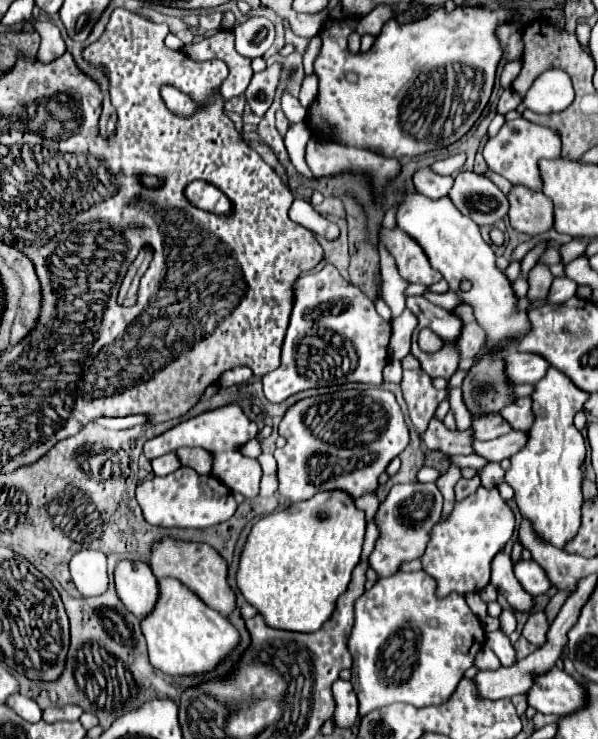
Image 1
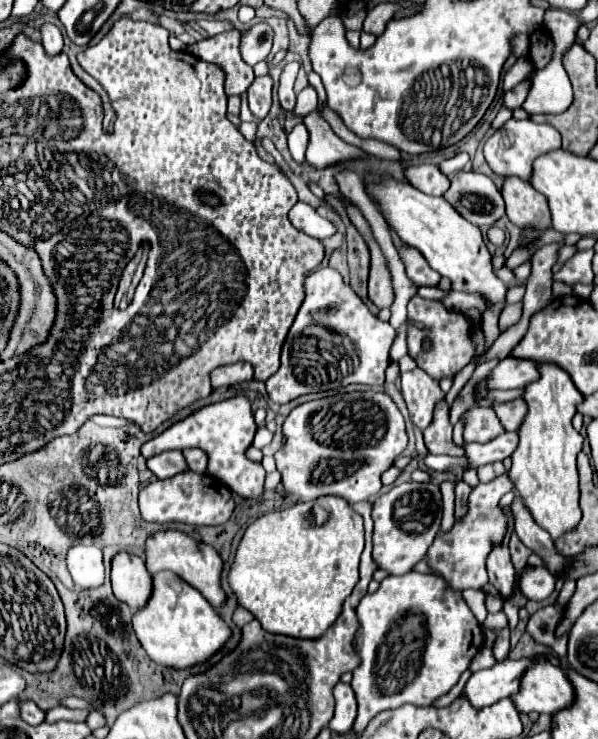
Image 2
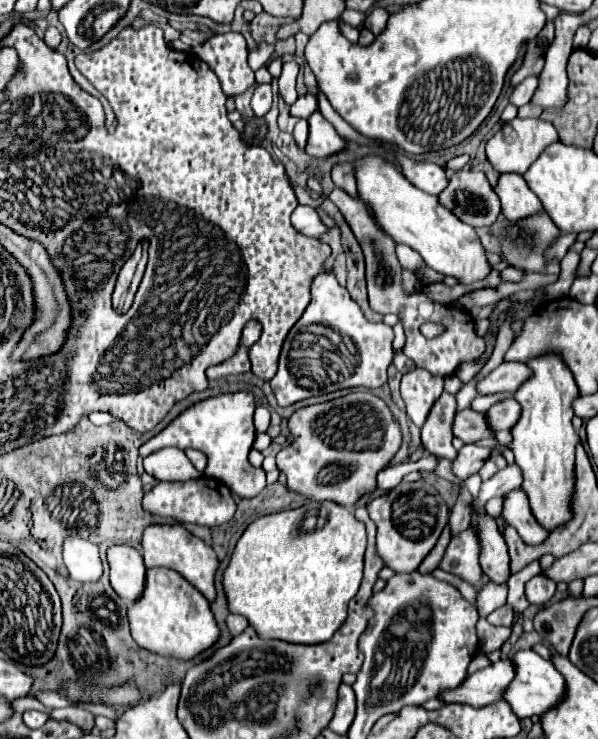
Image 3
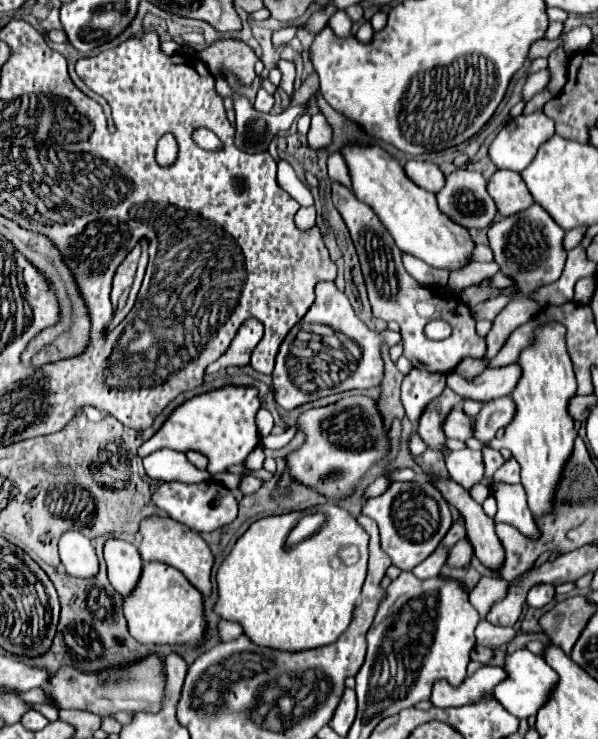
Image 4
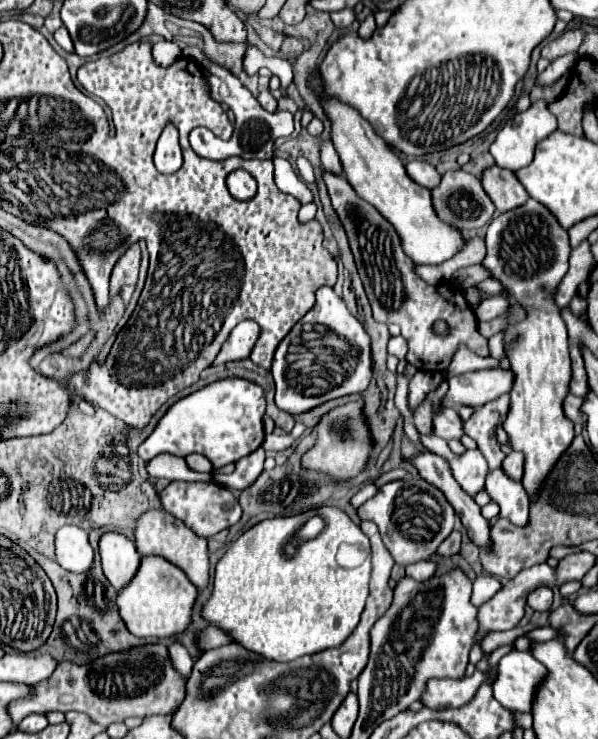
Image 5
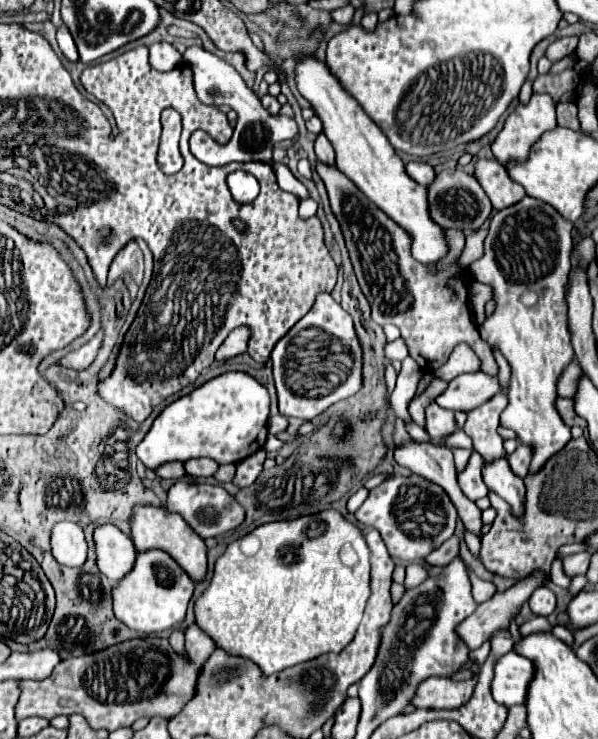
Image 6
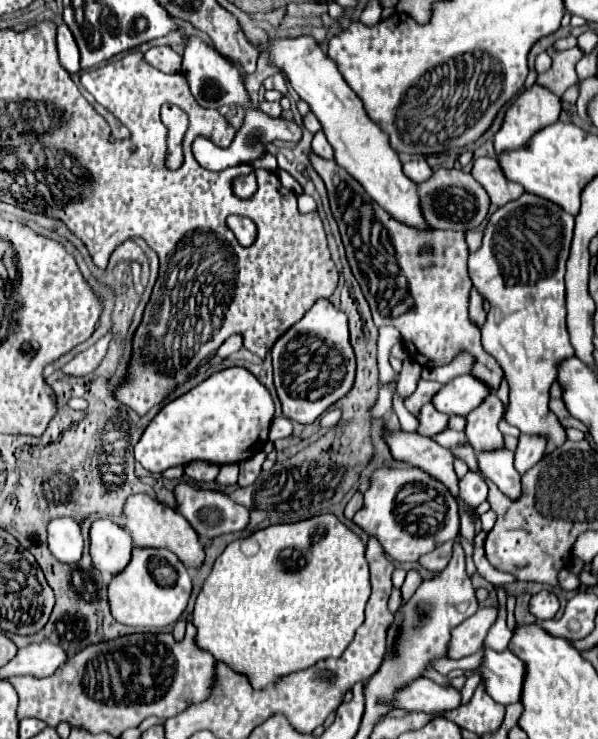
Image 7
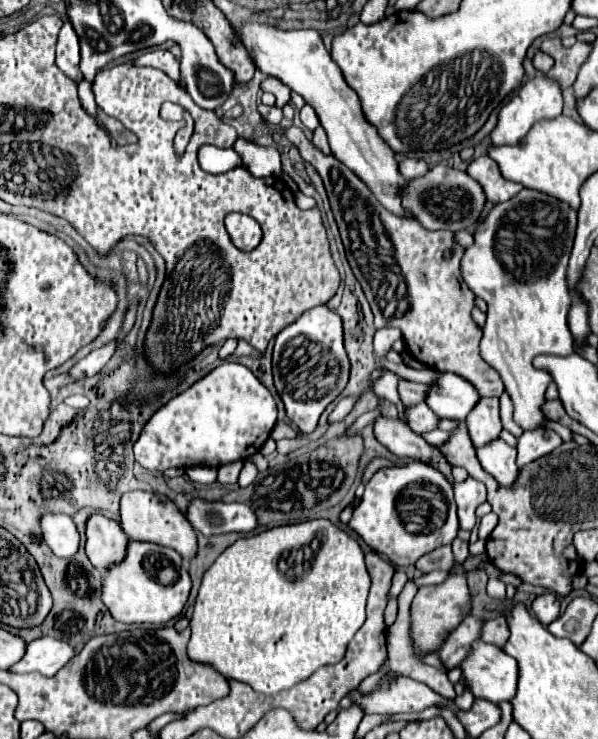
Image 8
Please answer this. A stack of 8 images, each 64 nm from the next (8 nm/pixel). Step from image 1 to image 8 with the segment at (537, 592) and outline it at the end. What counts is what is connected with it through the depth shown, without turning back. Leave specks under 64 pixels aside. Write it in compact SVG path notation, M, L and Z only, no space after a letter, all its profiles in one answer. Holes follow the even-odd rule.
M546 592L542 596L538 596L534 602L532 602L532 610L536 614L536 618L548 626L550 622L554 622L560 614L560 602L558 602L558 596L552 594L552 592Z

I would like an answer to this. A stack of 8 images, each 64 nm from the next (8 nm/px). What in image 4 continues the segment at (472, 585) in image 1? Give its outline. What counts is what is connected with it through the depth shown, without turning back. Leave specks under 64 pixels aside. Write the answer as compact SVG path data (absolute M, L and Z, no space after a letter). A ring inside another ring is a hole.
M516 458L506 460L500 470L494 474L494 480L502 480L506 484L520 484L520 466L516 462ZM460 540L448 554L448 564L450 566L466 566L470 564L470 558L472 558L472 546L468 544L468 540Z

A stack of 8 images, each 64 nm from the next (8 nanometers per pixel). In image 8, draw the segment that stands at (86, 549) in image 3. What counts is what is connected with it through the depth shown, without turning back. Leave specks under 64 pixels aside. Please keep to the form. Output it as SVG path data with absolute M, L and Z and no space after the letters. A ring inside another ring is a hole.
M42 514L40 528L50 550L60 558L70 558L78 552L80 536L68 514Z

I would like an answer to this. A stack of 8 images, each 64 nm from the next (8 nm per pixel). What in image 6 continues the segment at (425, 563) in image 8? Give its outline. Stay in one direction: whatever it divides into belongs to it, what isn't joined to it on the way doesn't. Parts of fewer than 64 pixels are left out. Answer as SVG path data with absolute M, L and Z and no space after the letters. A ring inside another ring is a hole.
M452 536L452 538L446 540L440 548L432 550L432 552L424 558L424 562L426 562L428 566L446 566L456 554L458 554L458 538Z

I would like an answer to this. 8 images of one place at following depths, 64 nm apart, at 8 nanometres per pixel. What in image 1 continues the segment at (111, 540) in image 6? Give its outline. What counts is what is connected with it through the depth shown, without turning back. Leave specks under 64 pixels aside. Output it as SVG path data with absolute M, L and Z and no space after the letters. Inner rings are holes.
M120 560L114 570L116 594L134 616L146 616L158 596L158 580L142 560Z

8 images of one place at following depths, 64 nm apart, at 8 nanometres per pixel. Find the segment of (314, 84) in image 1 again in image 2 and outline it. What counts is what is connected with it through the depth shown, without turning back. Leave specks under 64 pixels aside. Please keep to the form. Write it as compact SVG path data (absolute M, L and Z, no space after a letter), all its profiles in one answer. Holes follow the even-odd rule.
M308 86L308 88L304 88L304 90L298 94L298 102L296 102L294 114L300 116L300 118L304 118L304 116L308 116L310 112L316 110L316 104L318 104L316 90L314 90L312 86Z

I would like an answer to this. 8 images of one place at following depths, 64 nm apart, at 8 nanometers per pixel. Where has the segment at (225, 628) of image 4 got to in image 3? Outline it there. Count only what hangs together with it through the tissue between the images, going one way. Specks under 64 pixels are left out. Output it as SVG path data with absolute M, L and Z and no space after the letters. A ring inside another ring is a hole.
M230 614L230 616L226 618L226 626L228 626L228 630L230 630L232 638L234 638L234 636L238 636L240 632L244 632L248 624L246 624L246 620L242 620L242 616L234 616L234 614Z

